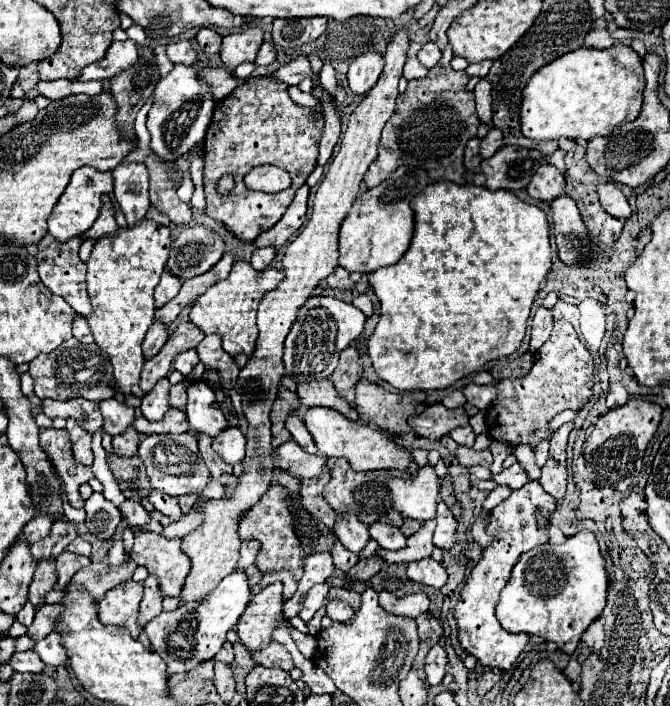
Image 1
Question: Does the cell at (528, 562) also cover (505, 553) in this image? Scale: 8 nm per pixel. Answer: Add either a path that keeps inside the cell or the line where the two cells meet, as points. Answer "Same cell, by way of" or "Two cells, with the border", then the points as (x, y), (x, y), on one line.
Two cells, with the border (496, 608), (497, 603), (500, 601), (502, 590), (511, 578), (513, 567), (519, 562), (519, 557), (523, 553), (548, 542)

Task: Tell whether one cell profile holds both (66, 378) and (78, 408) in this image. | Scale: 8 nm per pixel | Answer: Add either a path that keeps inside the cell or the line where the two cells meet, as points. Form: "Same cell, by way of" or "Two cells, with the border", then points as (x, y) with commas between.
Two cells, with the border (43, 400), (49, 398), (59, 401), (66, 401), (69, 399), (78, 399), (79, 397), (84, 397), (85, 399), (98, 402)

